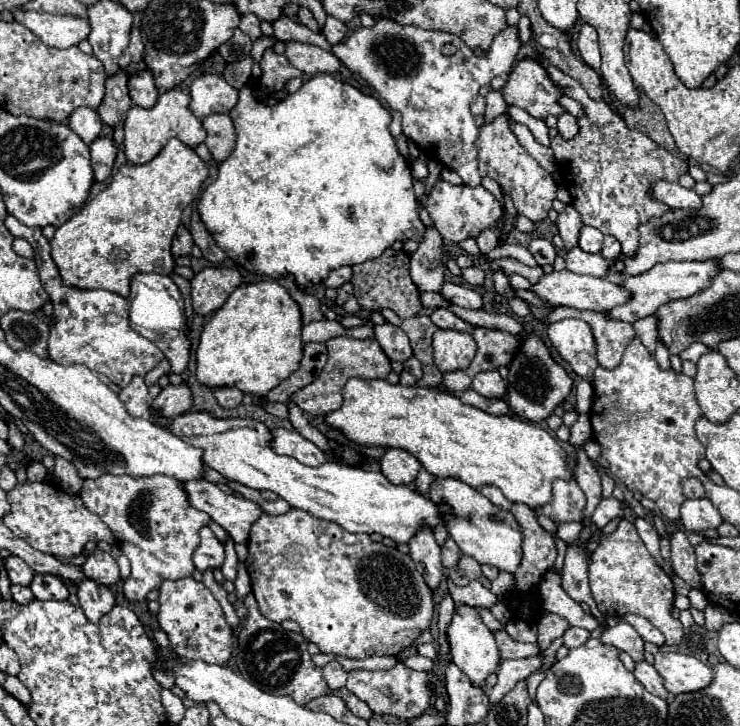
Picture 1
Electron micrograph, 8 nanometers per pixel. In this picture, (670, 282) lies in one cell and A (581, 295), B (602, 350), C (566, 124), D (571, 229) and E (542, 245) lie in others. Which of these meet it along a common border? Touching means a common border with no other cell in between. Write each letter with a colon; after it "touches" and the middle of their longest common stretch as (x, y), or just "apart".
A: touches (623, 303)
B: touches (617, 320)
C: apart
D: apart
E: apart

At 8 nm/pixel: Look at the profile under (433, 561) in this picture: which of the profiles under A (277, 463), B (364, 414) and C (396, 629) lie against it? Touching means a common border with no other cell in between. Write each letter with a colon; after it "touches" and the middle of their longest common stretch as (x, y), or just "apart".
A: touches (417, 531)
B: apart
C: touches (420, 572)

